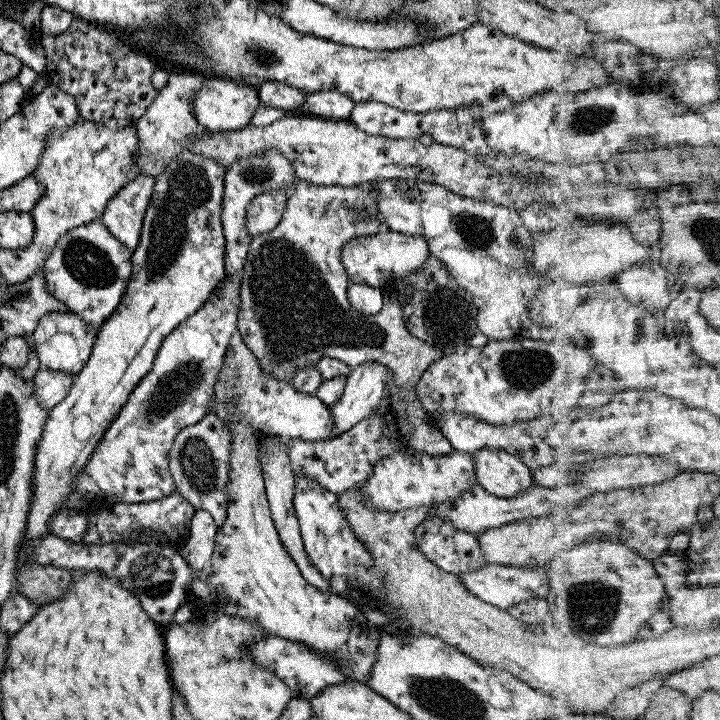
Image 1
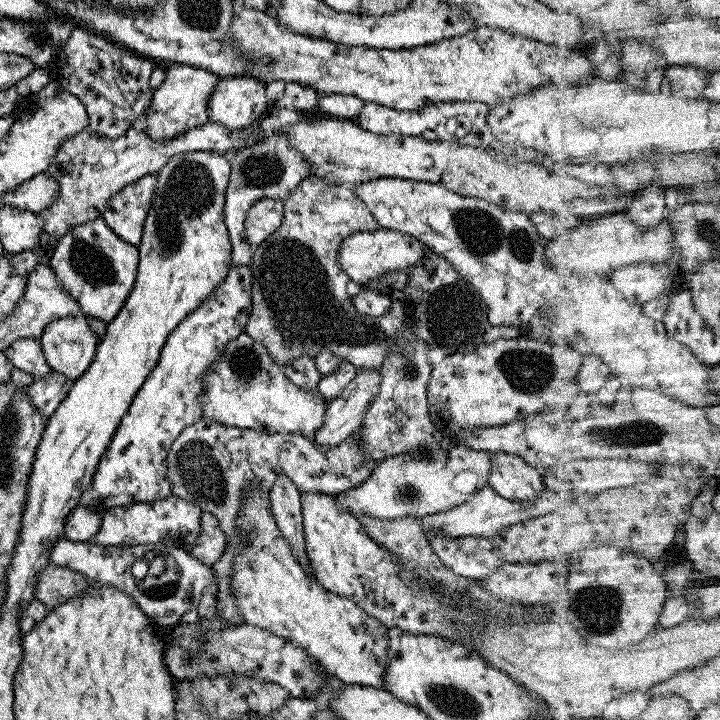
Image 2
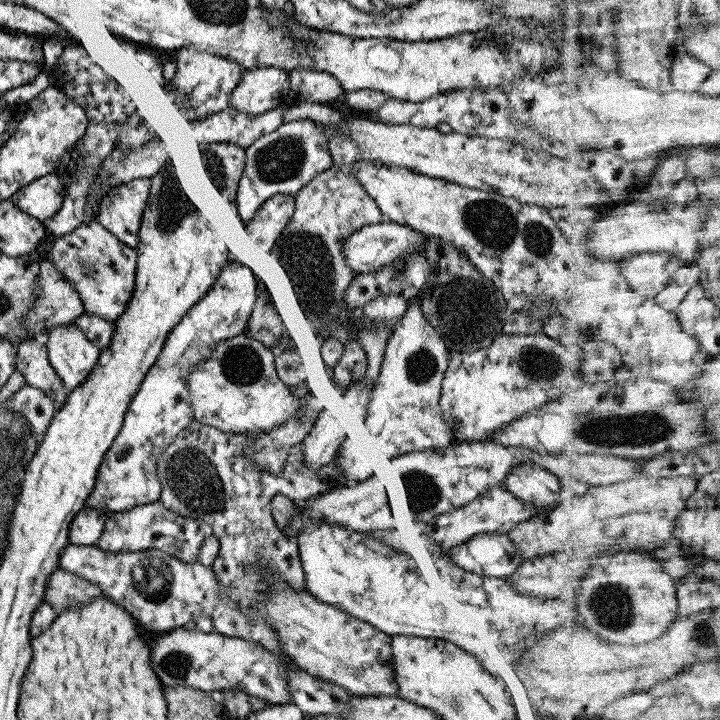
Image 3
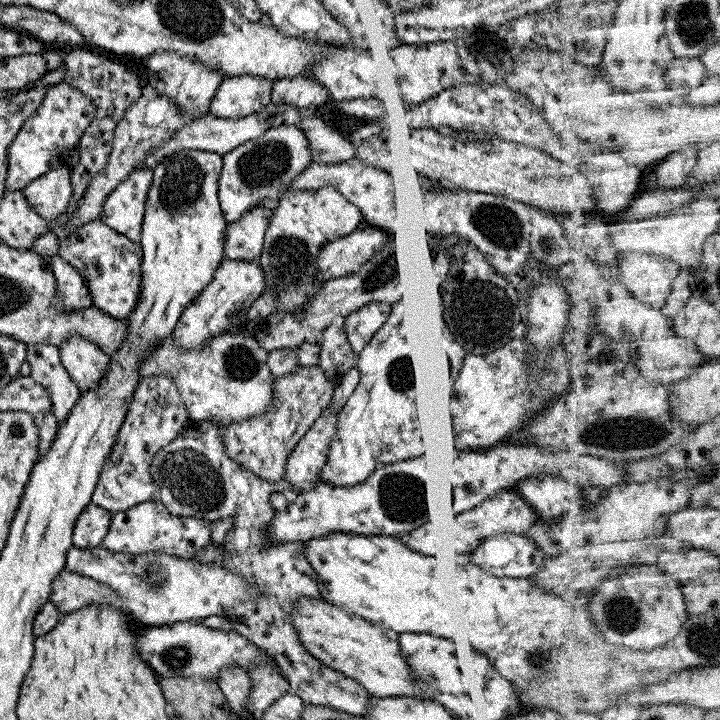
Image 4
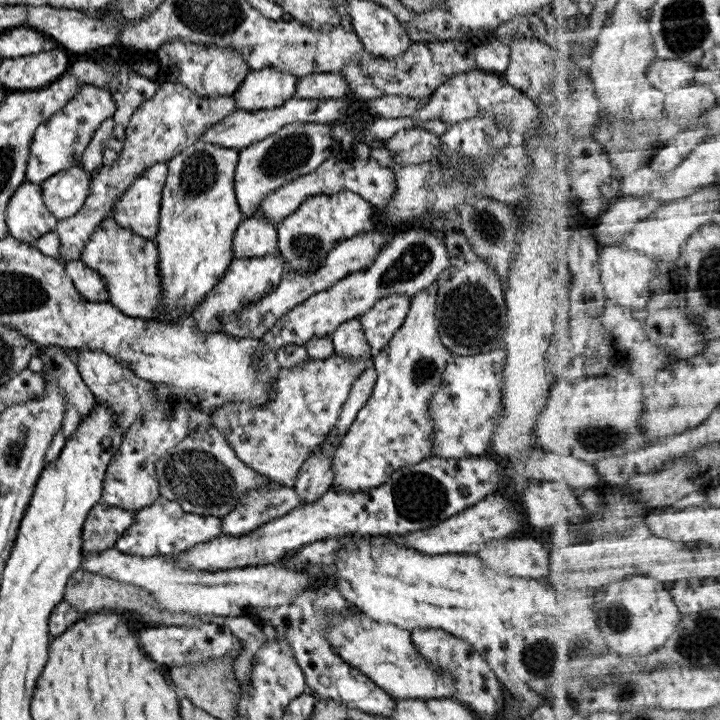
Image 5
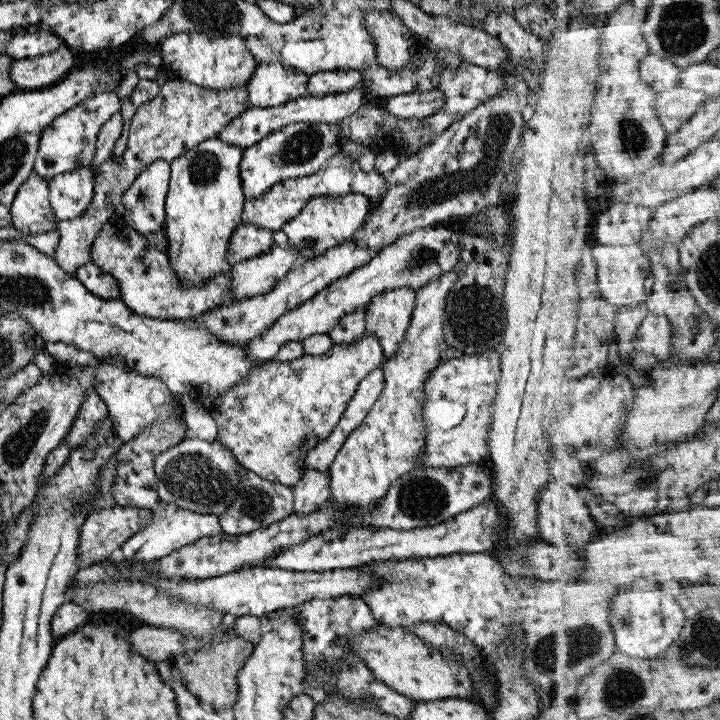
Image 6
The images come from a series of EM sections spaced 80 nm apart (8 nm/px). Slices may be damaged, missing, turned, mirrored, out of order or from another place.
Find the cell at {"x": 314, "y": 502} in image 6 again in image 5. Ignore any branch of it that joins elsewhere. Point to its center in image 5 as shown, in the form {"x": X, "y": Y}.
{"x": 315, "y": 477}

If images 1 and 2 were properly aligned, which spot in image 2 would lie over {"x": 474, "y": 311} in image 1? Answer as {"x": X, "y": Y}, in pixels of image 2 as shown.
{"x": 474, "y": 311}

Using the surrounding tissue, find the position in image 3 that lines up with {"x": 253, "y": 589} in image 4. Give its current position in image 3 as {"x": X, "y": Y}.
{"x": 252, "y": 595}

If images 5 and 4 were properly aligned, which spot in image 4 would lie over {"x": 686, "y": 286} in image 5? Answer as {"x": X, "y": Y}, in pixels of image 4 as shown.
{"x": 704, "y": 283}

